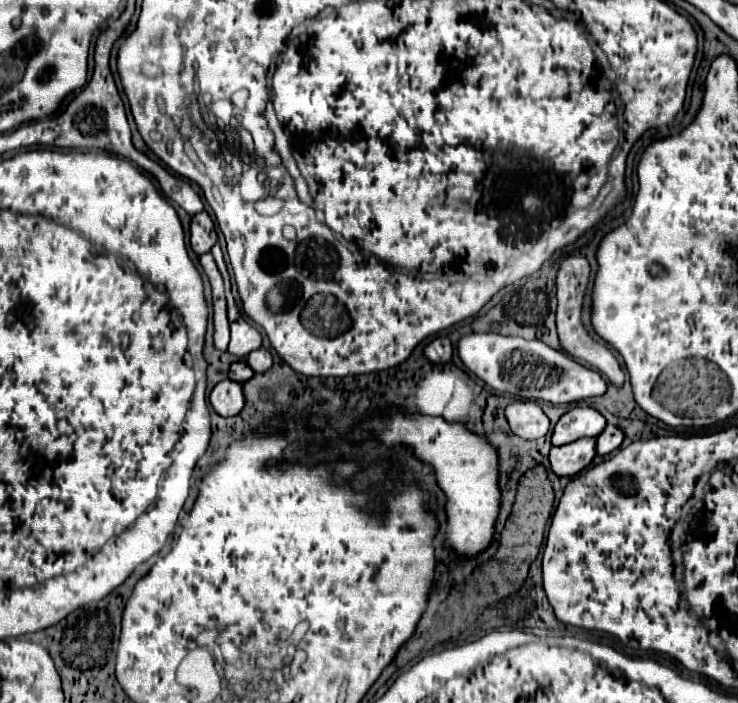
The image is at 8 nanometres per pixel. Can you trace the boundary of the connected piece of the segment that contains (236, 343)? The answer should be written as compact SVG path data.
M216 244L210 252L212 252L212 256L214 256L216 264L218 264L218 270L220 270L222 278L224 278L228 320L230 320L230 332L232 332L228 352L234 354L234 356L238 356L238 358L246 358L252 350L260 348L262 336L260 336L260 332L254 326L250 326L244 320L244 316L238 310L238 304L236 304L236 300L234 300L232 294L231 277L225 264L220 244Z

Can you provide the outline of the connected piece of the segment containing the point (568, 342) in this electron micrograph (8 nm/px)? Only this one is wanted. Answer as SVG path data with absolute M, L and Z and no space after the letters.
M570 256L566 260L562 260L560 270L558 270L558 278L556 278L556 298L558 298L558 310L556 310L556 324L558 324L558 336L560 336L560 346L574 356L576 360L586 362L588 366L596 368L600 374L604 374L608 378L608 382L622 386L624 382L624 372L616 360L616 356L612 354L612 350L594 340L588 330L584 328L580 316L582 316L582 304L584 304L584 292L588 288L588 280L590 280L590 264L586 258L582 256Z

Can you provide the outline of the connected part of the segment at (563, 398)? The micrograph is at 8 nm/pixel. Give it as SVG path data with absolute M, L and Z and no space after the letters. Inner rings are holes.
M496 332L470 334L458 342L458 354L462 362L490 388L526 400L570 404L576 400L602 396L608 388L606 380L596 370L578 364L566 352L550 348L542 340L524 340L520 336L502 336Z

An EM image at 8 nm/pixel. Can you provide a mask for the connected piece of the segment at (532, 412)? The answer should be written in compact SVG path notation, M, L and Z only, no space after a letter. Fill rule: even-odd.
M518 400L506 408L506 418L510 424L510 430L524 438L524 440L536 440L546 436L550 428L550 420L544 414L544 410L536 402L524 402Z

